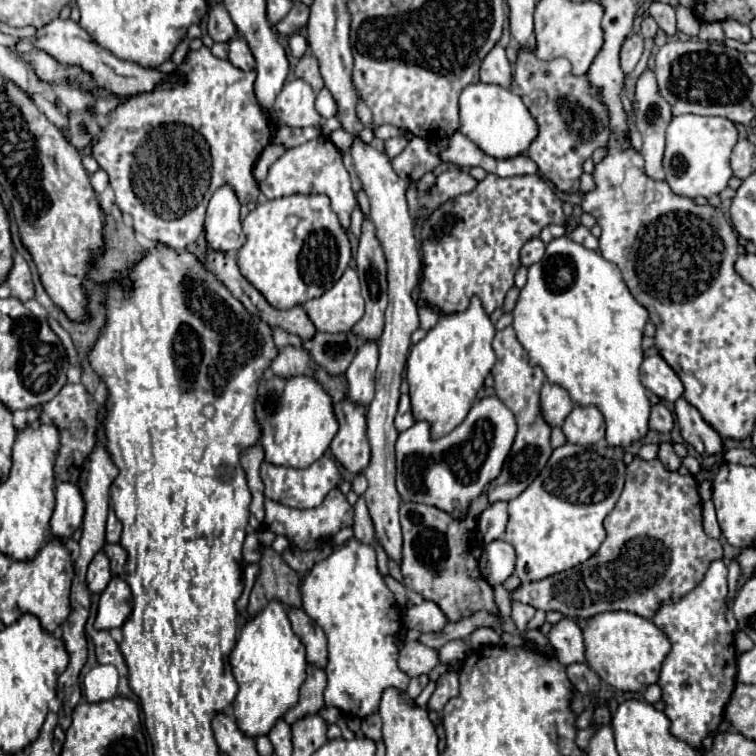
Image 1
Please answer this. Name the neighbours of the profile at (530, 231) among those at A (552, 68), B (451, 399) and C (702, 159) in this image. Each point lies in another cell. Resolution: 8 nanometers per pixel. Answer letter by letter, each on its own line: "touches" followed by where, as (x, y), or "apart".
A: touches (547, 180)
B: touches (468, 307)
C: apart

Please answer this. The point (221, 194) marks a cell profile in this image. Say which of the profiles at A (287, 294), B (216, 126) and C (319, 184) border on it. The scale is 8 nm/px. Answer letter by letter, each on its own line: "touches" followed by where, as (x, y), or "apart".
A: touches (242, 236)
B: touches (214, 193)
C: apart

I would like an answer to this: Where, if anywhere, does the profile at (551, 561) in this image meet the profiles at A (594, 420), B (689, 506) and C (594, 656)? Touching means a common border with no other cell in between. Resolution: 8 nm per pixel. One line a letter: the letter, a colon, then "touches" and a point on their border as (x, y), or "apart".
A: touches (583, 446)
B: touches (600, 543)
C: apart

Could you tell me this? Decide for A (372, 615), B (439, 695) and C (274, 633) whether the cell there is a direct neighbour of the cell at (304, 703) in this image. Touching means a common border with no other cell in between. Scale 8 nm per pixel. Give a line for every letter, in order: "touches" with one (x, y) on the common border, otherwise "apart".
A: touches (325, 686)
B: apart
C: touches (299, 691)

